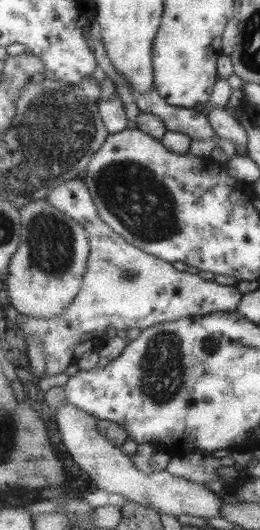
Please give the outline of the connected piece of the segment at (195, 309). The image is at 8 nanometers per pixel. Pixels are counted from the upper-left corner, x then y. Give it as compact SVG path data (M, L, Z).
M82 178L66 180L50 190L45 199L88 232L90 251L79 292L61 314L43 319L25 314L16 316L16 323L24 336L37 337L42 342L46 376L55 375L67 366L76 364L76 360L85 352L97 351L105 341L103 333L106 328L118 331L137 327L142 331L156 322L236 310L242 295L237 291L236 284L221 285L203 280L197 274L177 271L171 267L171 263L129 245L115 234L97 214Z

